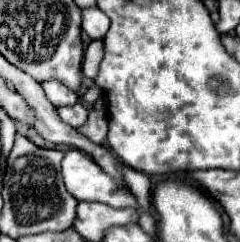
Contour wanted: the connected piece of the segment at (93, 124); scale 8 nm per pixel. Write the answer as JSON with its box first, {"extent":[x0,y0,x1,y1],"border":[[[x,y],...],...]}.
{"extent":[79,111,107,145],"border":[[[91,111],[89,113],[89,121],[87,121],[87,127],[79,127],[79,131],[91,139],[93,143],[99,143],[103,145],[105,139],[107,139],[107,115],[105,113],[99,113],[99,111]]]}

